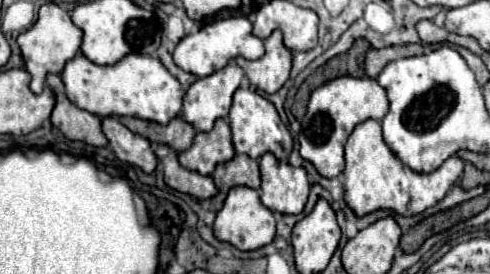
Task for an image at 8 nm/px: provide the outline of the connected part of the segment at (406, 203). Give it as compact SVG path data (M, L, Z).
M375 119L359 123L345 143L345 203L357 215L363 217L373 211L393 211L401 217L413 217L423 213L427 207L439 203L453 183L463 173L463 161L453 155L433 173L415 173L405 167L385 145L381 137L381 125Z

